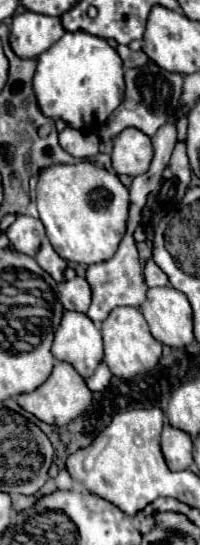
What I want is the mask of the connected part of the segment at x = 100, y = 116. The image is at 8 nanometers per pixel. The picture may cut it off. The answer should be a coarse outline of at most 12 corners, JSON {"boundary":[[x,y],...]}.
{"boundary":[[68,31],[38,57],[44,115],[96,133],[124,99],[106,39]]}

